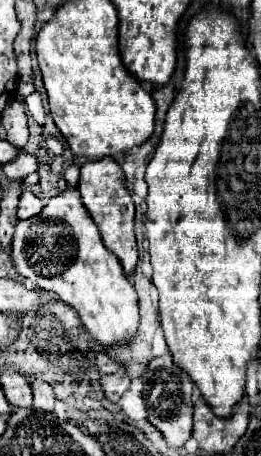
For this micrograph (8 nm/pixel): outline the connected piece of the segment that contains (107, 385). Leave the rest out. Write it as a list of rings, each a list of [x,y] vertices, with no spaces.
[[[110,374],[110,376],[100,378],[100,386],[102,386],[104,396],[110,402],[118,402],[120,396],[130,388],[130,380],[124,374]]]

